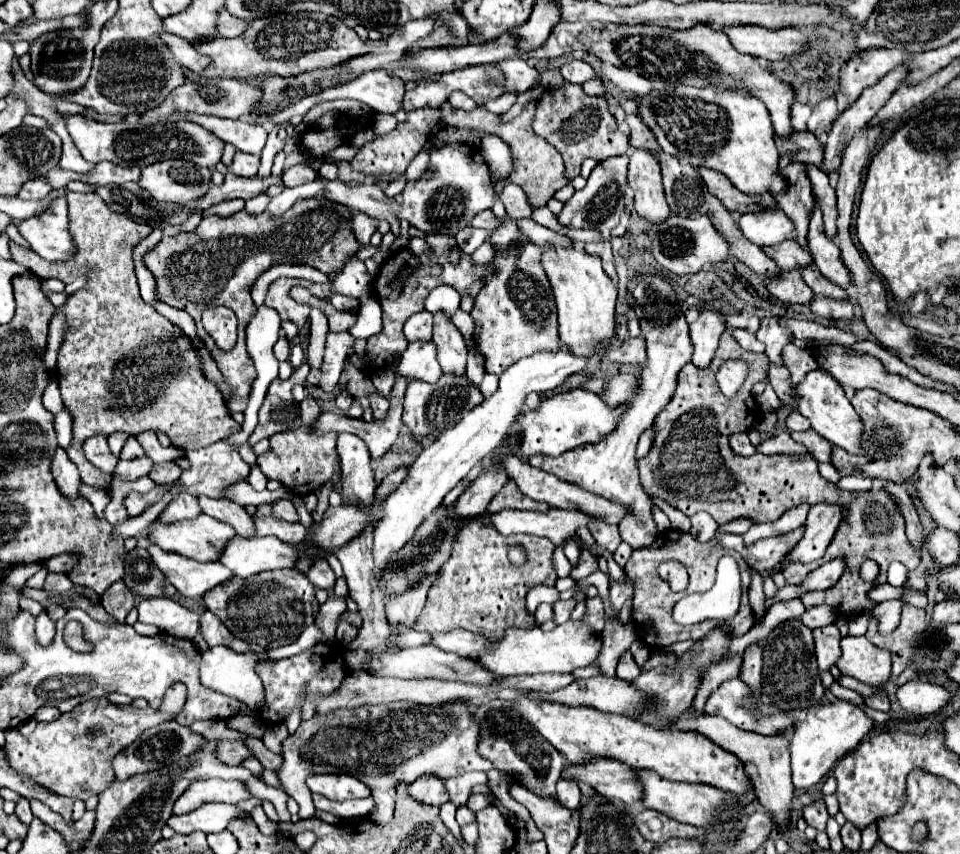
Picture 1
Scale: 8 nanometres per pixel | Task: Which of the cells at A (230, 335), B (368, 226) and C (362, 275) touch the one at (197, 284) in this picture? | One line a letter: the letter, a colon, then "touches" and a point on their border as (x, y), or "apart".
A: touches (212, 337)
B: touches (354, 232)
C: touches (345, 263)

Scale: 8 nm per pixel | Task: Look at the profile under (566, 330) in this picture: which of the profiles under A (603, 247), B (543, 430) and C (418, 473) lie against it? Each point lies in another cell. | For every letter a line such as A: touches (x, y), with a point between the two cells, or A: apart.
A: touches (601, 265)
B: apart
C: touches (572, 352)

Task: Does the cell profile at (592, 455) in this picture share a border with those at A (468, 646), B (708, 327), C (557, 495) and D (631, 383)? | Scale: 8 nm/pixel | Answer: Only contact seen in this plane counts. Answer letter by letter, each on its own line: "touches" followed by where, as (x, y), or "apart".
A: apart
B: touches (690, 343)
C: touches (574, 484)
D: touches (637, 389)

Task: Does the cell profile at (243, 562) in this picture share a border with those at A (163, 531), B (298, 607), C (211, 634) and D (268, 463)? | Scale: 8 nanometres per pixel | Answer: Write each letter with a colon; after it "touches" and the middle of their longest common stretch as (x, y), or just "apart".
A: touches (224, 547)
B: touches (265, 571)
C: apart
D: apart

